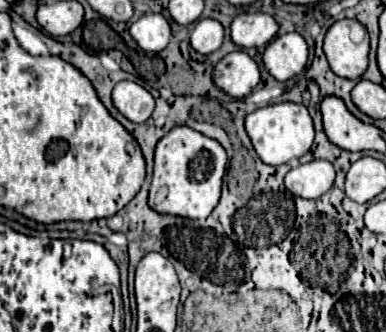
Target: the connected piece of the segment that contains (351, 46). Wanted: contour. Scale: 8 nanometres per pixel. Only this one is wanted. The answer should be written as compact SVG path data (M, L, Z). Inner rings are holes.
M357 20L335 22L323 40L323 52L329 68L347 80L359 80L367 70L369 34Z

